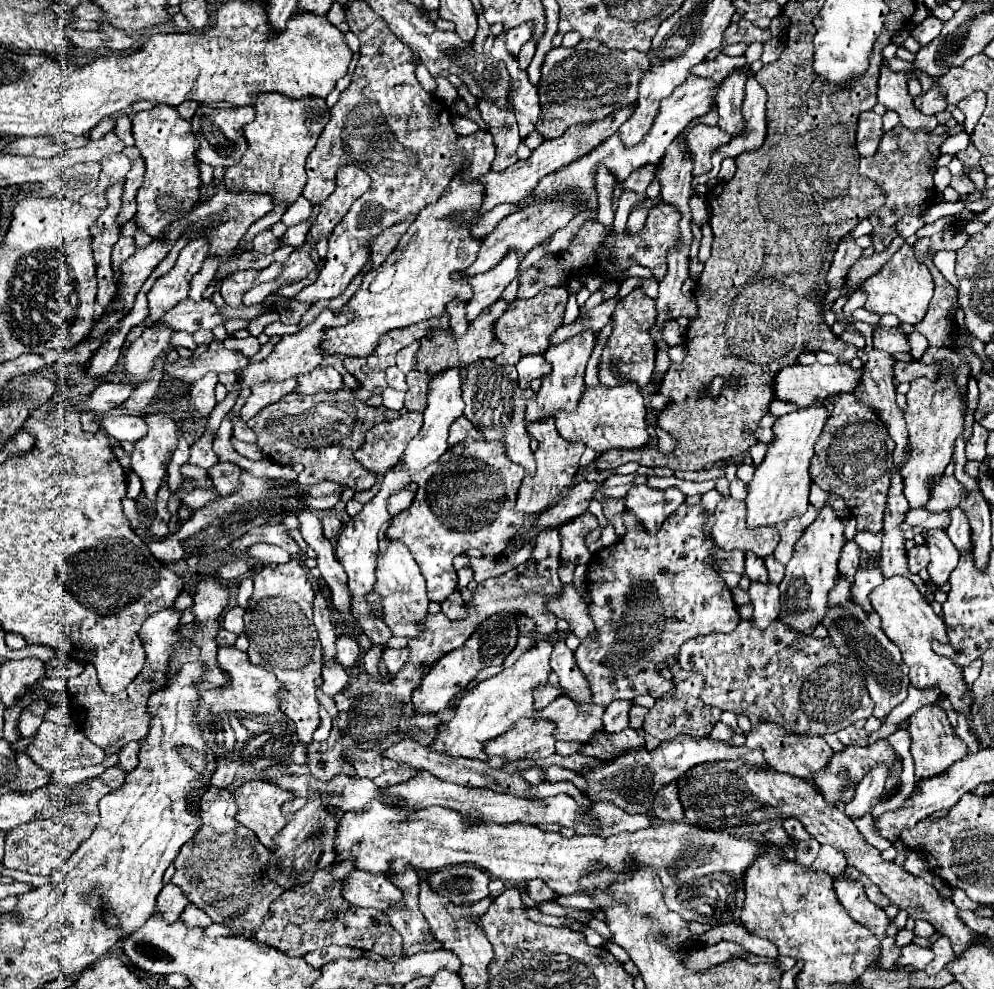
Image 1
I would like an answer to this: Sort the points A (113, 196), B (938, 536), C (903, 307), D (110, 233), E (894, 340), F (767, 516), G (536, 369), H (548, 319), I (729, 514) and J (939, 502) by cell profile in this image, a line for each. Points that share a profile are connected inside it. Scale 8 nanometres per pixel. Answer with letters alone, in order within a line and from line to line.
A D
B
C
E
F
G
H
I
J

